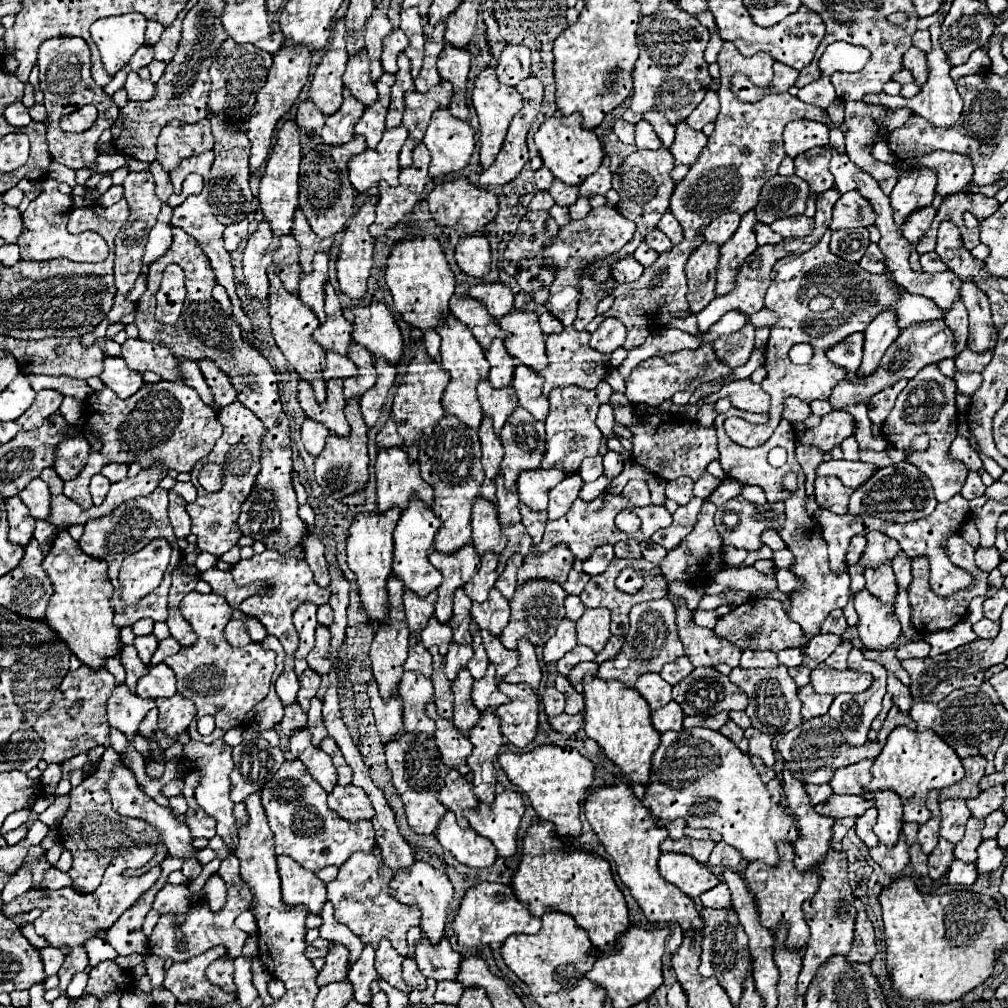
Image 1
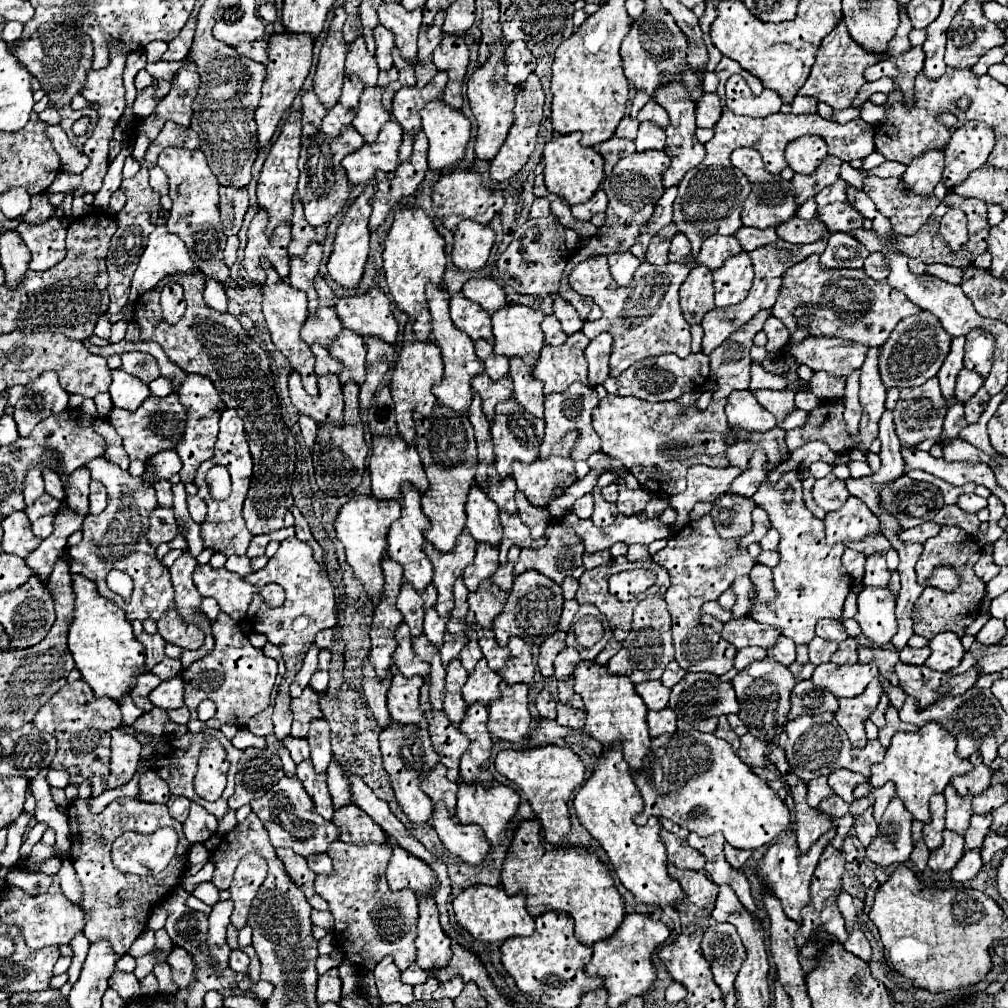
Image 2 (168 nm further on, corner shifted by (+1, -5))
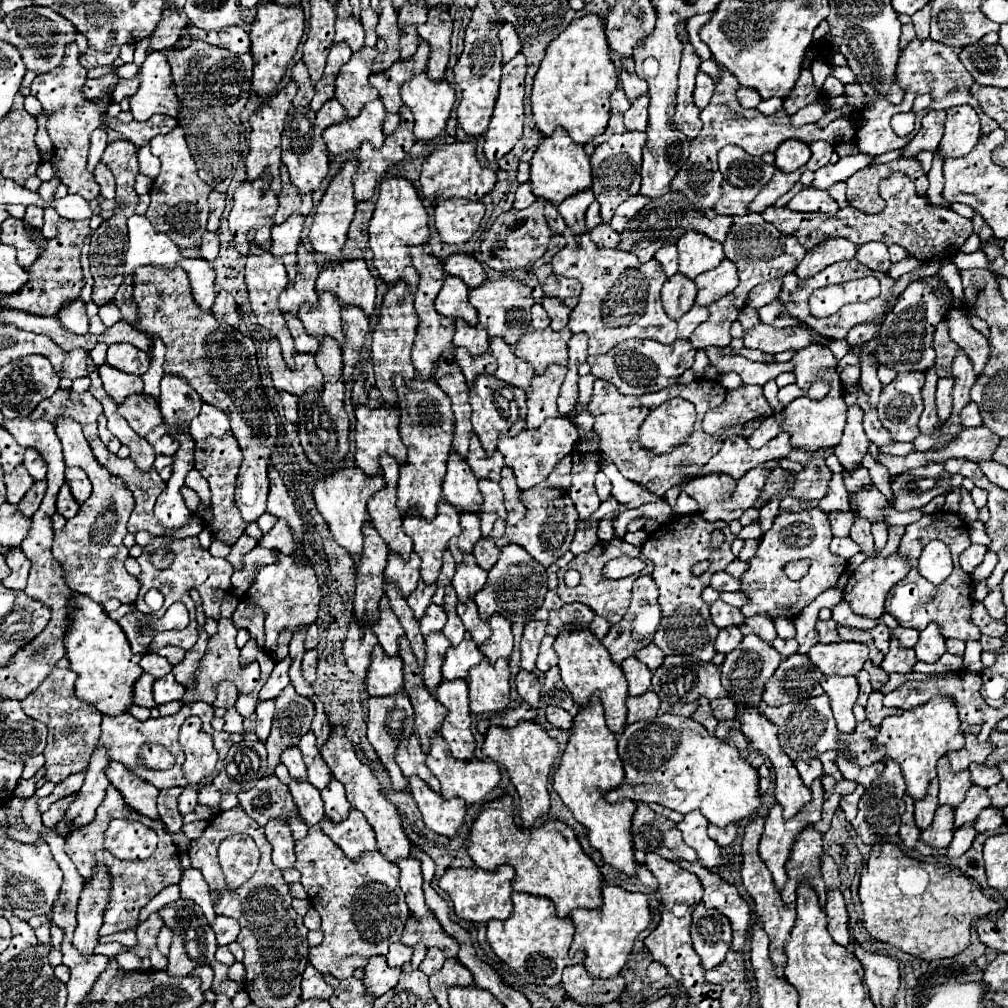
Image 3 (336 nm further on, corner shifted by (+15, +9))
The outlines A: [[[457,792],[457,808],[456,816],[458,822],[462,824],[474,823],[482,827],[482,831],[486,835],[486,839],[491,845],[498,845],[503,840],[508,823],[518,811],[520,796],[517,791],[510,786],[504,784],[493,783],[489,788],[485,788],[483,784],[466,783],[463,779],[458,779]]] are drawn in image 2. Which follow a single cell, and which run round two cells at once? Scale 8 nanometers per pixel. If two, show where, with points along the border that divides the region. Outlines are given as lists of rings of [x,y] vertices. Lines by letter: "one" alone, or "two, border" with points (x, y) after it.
A: one

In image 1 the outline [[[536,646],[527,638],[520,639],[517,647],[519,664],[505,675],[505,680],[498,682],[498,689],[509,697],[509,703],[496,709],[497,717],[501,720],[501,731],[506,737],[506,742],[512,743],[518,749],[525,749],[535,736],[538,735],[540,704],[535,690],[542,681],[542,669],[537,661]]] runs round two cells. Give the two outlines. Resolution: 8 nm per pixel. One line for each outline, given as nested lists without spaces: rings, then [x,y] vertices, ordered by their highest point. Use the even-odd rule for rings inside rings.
[[[527,638],[520,639],[517,647],[519,664],[505,675],[505,682],[511,684],[526,683],[531,689],[537,690],[542,681],[542,669],[537,661],[536,646]]]
[[[498,682],[498,689],[509,697],[509,703],[496,709],[506,742],[525,749],[538,735],[540,704],[535,690],[526,683]]]

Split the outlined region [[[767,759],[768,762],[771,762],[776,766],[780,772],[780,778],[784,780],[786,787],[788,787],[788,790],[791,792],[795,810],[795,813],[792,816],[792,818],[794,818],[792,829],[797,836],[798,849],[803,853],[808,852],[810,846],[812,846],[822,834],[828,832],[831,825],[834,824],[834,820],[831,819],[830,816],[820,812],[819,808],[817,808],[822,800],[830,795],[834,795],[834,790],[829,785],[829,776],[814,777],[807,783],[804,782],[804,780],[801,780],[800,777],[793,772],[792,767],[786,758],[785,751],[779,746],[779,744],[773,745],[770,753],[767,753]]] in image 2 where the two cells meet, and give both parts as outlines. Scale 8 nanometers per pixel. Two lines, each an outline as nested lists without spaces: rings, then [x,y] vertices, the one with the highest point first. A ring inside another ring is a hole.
[[[773,745],[770,753],[767,753],[768,762],[776,766],[780,772],[780,778],[786,783],[794,800],[794,810],[792,818],[793,832],[797,836],[798,849],[803,853],[808,852],[810,846],[828,832],[834,820],[830,816],[820,812],[819,808],[808,805],[807,783],[793,772],[785,751],[782,747]]]
[[[829,776],[814,777],[807,782],[808,805],[818,807],[822,800],[830,795],[834,795],[834,790],[829,785]]]

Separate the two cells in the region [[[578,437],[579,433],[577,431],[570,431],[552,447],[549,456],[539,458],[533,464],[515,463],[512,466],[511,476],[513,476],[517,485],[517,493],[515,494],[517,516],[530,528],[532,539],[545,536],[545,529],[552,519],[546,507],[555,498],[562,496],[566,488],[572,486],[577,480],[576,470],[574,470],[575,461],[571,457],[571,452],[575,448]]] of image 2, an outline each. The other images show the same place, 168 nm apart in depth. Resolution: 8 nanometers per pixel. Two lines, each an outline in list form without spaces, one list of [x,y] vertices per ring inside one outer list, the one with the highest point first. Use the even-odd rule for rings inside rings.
[[[570,431],[570,433],[563,436],[562,440],[552,447],[549,456],[539,458],[533,464],[524,465],[515,463],[512,466],[511,476],[515,480],[517,491],[522,492],[530,504],[547,507],[555,498],[562,496],[566,488],[569,488],[569,486],[572,486],[576,482],[575,461],[571,457],[571,452],[575,448],[575,442],[578,441],[578,437],[579,433],[577,431]]]
[[[520,491],[515,494],[515,502],[517,504],[517,516],[530,528],[532,539],[545,536],[545,529],[552,519],[549,511],[546,510],[547,508],[530,504]]]

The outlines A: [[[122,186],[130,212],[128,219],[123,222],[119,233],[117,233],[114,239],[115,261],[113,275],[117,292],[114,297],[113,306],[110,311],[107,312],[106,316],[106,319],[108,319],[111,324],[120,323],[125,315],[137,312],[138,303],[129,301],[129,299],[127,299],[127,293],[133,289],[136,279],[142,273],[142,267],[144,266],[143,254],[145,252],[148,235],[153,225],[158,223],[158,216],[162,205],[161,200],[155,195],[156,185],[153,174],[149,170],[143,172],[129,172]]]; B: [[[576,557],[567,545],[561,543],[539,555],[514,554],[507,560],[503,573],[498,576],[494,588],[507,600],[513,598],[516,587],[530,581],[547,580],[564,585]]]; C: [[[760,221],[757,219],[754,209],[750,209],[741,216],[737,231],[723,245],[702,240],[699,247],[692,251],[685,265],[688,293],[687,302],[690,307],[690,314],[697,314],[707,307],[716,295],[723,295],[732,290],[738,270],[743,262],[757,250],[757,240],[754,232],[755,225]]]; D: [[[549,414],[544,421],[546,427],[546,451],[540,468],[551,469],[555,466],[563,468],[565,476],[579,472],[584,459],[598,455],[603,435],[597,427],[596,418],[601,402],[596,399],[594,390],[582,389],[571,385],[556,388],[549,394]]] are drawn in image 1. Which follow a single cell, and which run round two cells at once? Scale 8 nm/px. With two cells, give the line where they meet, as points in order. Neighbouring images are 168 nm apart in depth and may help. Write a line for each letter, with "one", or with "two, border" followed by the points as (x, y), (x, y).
A: one
B: two, border (524, 556), (516, 575), (516, 583), (518, 585)
C: two, border (721, 245), (716, 267), (716, 283), (714, 288), (716, 294)
D: one

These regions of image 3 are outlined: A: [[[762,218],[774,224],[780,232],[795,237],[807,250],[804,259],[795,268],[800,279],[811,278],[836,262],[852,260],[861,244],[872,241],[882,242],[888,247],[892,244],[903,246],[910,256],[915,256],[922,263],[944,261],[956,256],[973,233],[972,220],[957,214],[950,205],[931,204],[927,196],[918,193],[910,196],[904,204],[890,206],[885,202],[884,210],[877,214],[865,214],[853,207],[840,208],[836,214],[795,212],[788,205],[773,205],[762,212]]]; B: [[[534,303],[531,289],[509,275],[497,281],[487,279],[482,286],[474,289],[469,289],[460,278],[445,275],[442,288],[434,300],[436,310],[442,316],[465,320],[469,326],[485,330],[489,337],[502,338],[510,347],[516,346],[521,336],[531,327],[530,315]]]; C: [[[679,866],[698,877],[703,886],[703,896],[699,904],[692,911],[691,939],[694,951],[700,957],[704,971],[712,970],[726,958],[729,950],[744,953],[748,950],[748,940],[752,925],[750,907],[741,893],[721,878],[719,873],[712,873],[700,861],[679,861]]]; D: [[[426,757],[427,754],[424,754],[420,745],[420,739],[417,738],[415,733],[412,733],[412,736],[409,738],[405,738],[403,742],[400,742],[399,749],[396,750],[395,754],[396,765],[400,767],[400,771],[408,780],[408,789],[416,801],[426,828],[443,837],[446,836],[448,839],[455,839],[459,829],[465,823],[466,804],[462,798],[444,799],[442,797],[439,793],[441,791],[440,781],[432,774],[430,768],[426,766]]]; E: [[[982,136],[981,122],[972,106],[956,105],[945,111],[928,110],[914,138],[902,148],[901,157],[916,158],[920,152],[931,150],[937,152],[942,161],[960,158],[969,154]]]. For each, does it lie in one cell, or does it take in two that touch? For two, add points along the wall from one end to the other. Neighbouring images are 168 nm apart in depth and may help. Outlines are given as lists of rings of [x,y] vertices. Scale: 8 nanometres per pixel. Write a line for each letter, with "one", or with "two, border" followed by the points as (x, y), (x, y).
A: two, border (858, 247), (849, 239), (836, 236), (828, 237), (807, 250)
B: two, border (470, 289), (468, 301), (476, 311), (477, 326)
C: two, border (700, 901), (708, 907), (719, 911), (729, 922), (732, 935), (731, 948)
D: two, border (407, 778), (415, 774), (438, 793)
E: two, border (945, 111), (944, 129), (936, 151)

